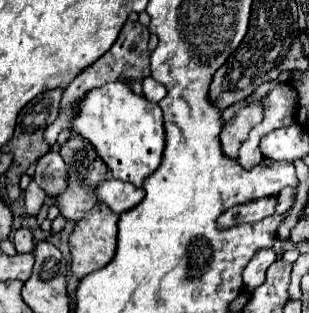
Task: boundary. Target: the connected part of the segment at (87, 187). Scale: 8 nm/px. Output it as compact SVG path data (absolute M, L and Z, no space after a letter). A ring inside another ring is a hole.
M79 134L69 138L59 148L59 154L67 162L67 188L65 188L65 192L55 196L55 206L59 208L59 212L65 220L81 220L99 202L93 192L95 192L99 182L107 180L107 166L99 158L95 148L91 148L91 144L87 144L87 140L81 140Z

